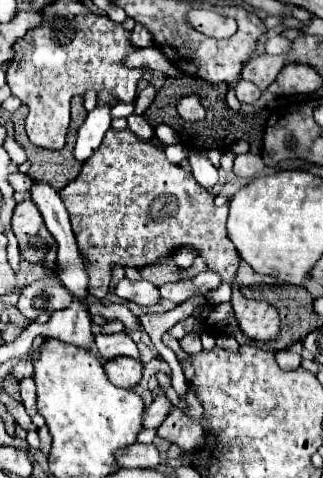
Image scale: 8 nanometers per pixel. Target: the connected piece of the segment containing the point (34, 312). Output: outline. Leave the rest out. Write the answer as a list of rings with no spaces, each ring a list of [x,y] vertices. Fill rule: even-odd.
[[[52,275],[46,279],[40,279],[28,287],[22,289],[20,299],[16,303],[18,311],[30,319],[36,321],[40,313],[54,313],[58,309],[64,309],[72,303],[70,293],[64,285],[60,285]]]

